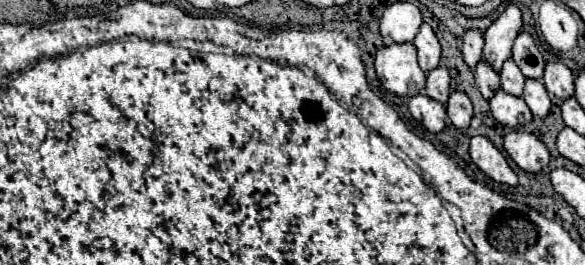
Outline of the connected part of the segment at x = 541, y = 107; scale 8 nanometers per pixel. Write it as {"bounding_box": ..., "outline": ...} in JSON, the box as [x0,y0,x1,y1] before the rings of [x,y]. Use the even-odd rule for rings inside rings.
{"bounding_box":[523,79,551,117],"outline":[[[527,79],[525,81],[523,99],[527,101],[527,105],[535,117],[547,117],[547,113],[551,109],[551,99],[549,99],[545,85],[539,79]]]}

